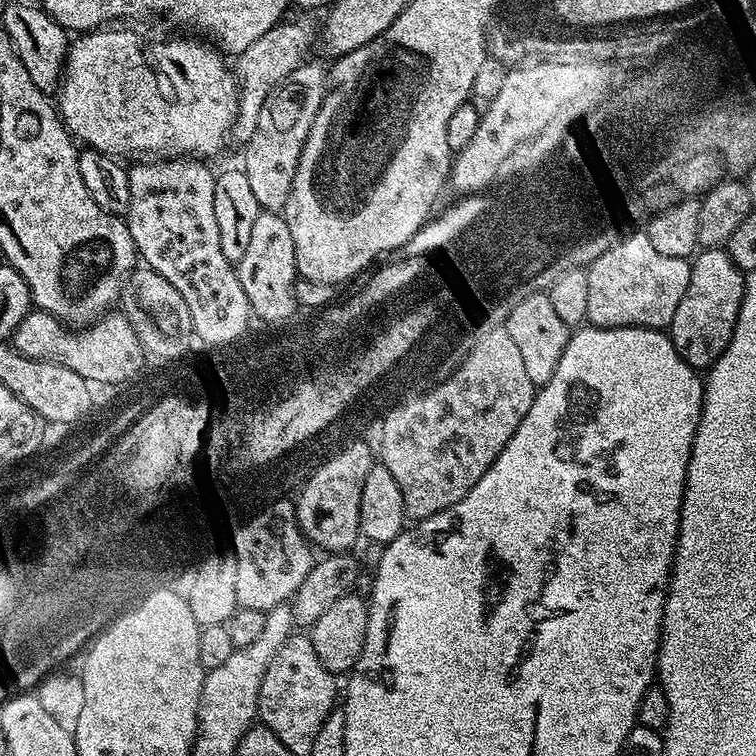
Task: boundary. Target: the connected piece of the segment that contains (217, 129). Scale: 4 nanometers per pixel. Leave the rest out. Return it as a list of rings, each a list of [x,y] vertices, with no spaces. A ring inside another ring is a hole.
[[[105,26],[77,35],[69,43],[68,59],[64,62],[64,74],[60,81],[58,97],[58,111],[60,119],[64,121],[64,127],[81,145],[93,148],[95,152],[101,152],[113,158],[124,158],[120,156],[136,156],[132,158],[209,158],[216,156],[224,148],[228,136],[233,135],[238,111],[238,80],[234,75],[230,64],[225,57],[211,43],[200,38],[187,40],[187,35],[180,34],[177,40],[164,40],[156,44],[148,52],[148,44],[136,32],[131,32],[128,26]]]

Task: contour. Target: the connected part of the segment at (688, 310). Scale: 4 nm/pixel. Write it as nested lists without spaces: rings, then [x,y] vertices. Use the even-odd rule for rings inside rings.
[[[723,247],[697,251],[690,263],[690,286],[686,286],[686,294],[682,294],[678,310],[674,310],[670,335],[678,354],[691,368],[707,370],[726,350],[734,334],[746,276]]]

